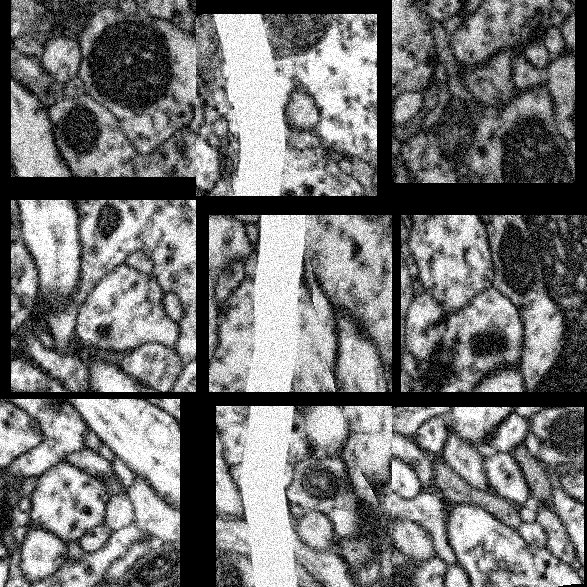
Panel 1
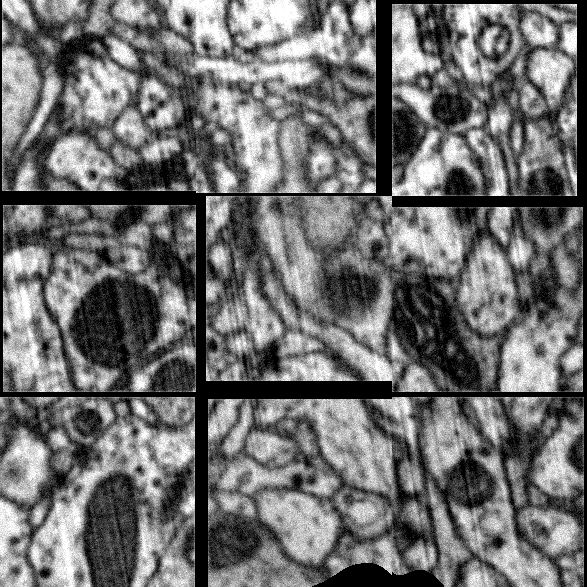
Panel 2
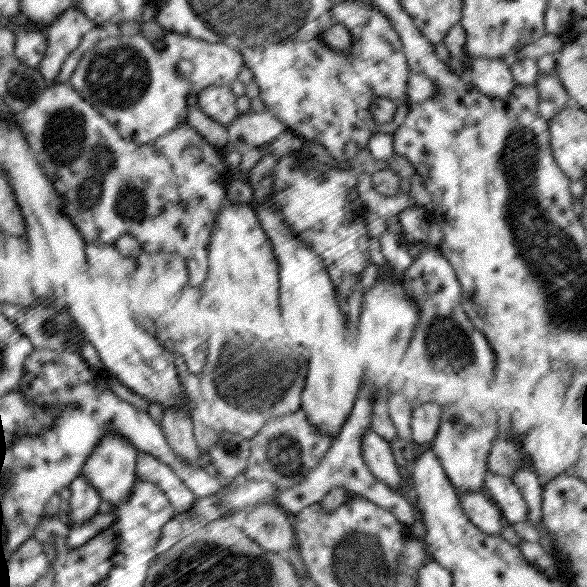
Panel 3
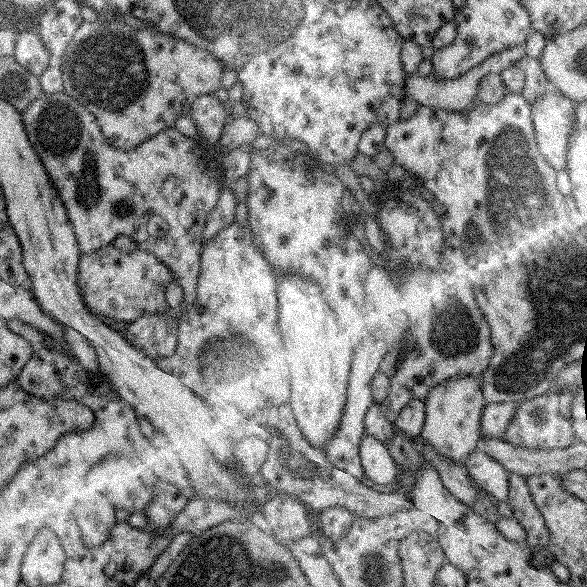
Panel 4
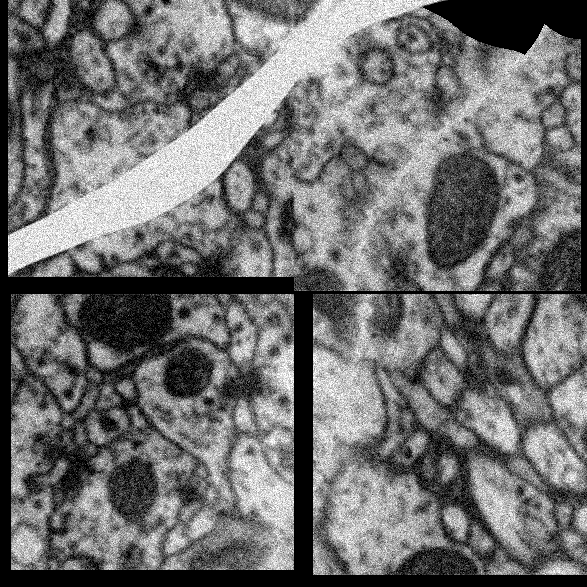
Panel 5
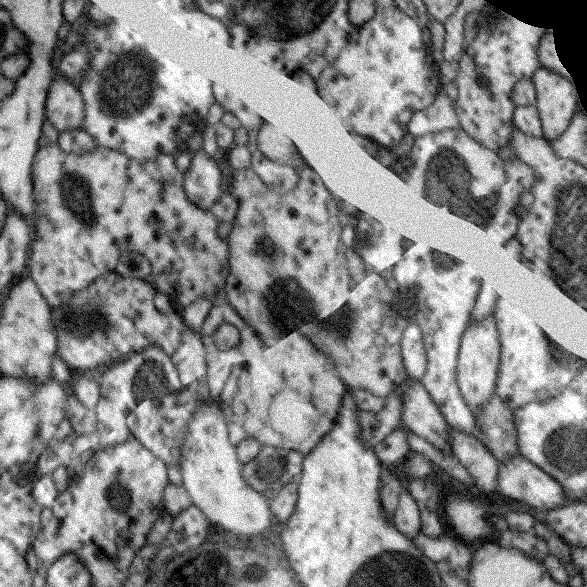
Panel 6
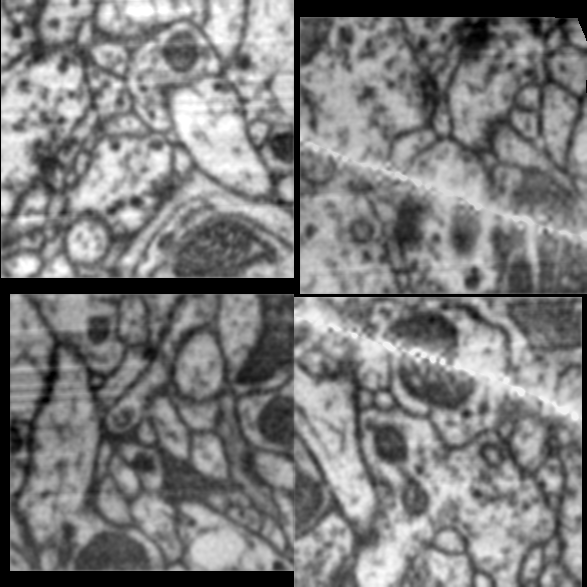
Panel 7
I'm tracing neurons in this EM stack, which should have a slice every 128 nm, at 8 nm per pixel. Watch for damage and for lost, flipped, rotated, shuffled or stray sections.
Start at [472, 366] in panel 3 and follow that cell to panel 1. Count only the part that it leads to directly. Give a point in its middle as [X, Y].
[487, 335]

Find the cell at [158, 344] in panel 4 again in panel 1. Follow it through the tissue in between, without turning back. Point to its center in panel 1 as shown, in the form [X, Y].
[153, 365]

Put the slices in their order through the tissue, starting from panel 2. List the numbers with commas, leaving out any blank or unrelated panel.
2, 5, 6, 7, 1, 4, 3

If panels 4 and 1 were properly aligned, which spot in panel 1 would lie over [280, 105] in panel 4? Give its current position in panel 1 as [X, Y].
[305, 106]

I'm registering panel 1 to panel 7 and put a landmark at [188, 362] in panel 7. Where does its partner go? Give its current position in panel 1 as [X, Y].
[491, 377]

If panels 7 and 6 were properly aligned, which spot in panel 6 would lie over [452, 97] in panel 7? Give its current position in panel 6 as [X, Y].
[453, 80]

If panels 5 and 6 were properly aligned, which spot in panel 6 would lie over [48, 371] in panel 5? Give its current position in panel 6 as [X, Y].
[20, 386]

